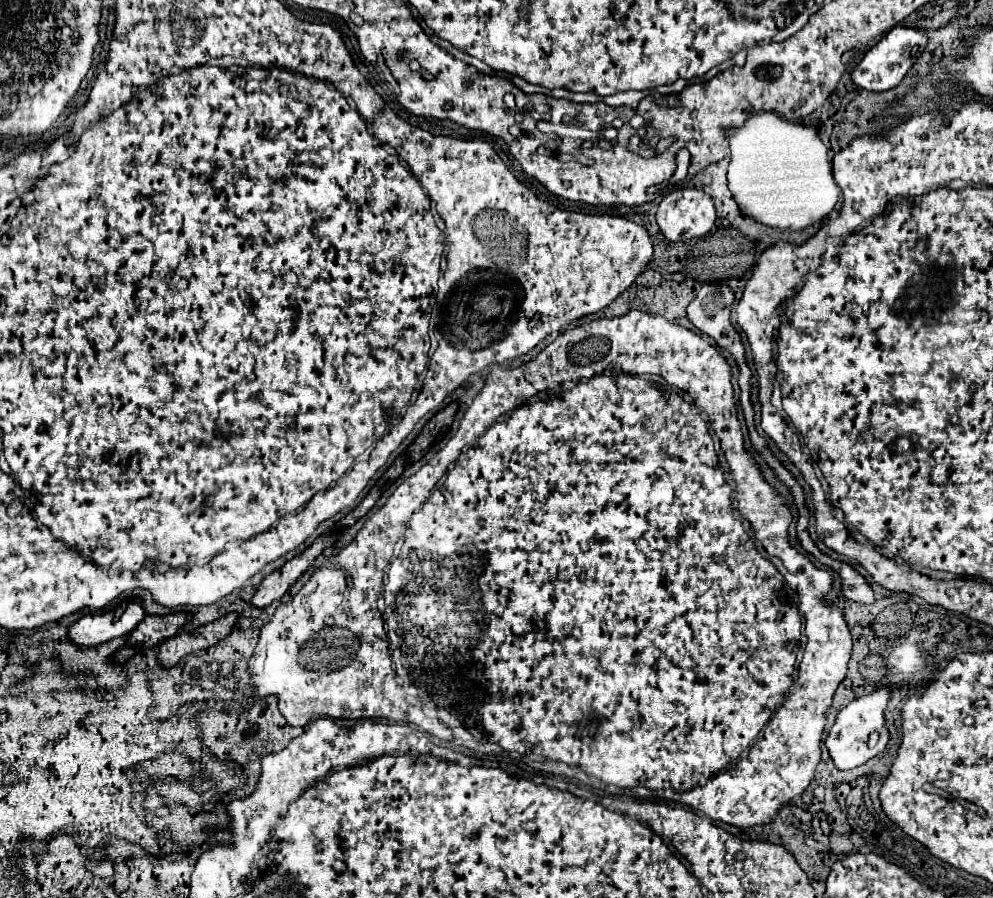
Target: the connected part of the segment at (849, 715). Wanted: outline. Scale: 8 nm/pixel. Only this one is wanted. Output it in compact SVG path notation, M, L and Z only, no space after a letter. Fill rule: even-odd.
M879 688L877 692L869 694L869 696L863 696L863 698L857 698L853 702L849 702L839 714L837 714L837 720L835 724L831 726L829 734L827 734L827 740L825 740L825 746L829 750L829 756L833 760L833 764L839 768L839 770L851 770L855 766L861 766L865 764L867 760L875 758L889 742L889 732L885 728L885 706L891 698L891 690L889 688Z

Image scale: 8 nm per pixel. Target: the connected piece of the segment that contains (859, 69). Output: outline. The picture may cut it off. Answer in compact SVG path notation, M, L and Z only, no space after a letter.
M893 28L887 36L883 36L865 56L863 60L851 70L851 80L857 88L869 90L869 92L885 92L895 88L905 74L909 72L909 68L913 66L913 62L917 60L919 52L925 48L927 44L927 32L917 30L917 28Z

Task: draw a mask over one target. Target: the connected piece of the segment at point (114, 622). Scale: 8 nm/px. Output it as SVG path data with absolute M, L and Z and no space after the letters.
M125 600L121 608L81 616L69 628L69 640L79 648L93 648L119 636L127 636L141 620L145 610L139 600Z

